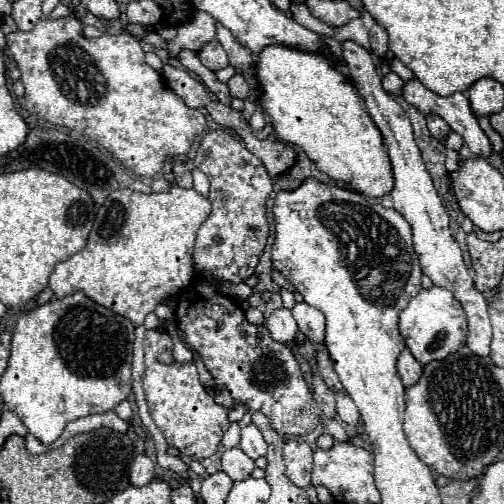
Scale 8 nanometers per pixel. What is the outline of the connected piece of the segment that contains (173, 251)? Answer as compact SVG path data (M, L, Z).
M177 184L167 194L115 190L99 208L87 246L55 266L49 288L57 300L81 290L93 302L141 326L157 304L191 286L195 234L209 214L207 198Z

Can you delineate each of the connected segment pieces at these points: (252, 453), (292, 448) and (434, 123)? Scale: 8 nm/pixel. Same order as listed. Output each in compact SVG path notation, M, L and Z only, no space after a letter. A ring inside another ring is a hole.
M249 424L241 430L241 444L239 448L253 460L257 460L259 456L265 456L267 452L267 444L259 432L259 428L255 424Z
M287 440L283 446L283 456L287 464L289 480L299 488L311 486L311 468L313 468L313 450L303 440Z
M429 114L427 116L427 128L429 128L429 132L437 138L437 140L445 140L445 136L449 134L449 124L441 118L441 116L437 116L437 114Z

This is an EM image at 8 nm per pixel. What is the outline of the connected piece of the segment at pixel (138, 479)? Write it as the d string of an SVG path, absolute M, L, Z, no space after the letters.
M139 454L129 470L129 480L133 486L147 486L155 478L155 464L149 456Z

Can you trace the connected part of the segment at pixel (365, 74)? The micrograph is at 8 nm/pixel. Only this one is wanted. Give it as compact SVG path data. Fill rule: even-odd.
M351 40L343 42L343 60L349 68L349 78L353 80L355 88L363 96L365 108L367 108L369 116L373 118L373 122L377 124L377 128L381 130L385 146L389 150L389 158L391 158L391 164L393 164L393 176L395 176L395 188L391 192L393 208L411 224L413 248L419 256L421 270L423 270L425 276L429 276L435 282L435 286L451 290L453 296L461 302L461 306L467 314L467 324L469 324L467 346L471 348L473 354L487 356L489 344L491 344L491 322L489 322L487 302L485 302L485 296L475 288L473 274L465 266L463 256L461 256L461 248L455 242L455 238L451 236L447 210L445 210L441 198L435 192L431 176L429 176L429 172L423 164L421 152L419 152L419 148L413 140L411 122L407 120L403 108L383 90L381 76L377 74L373 58L363 46L359 46Z

